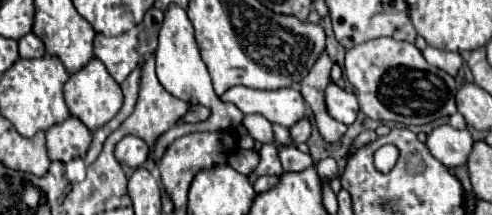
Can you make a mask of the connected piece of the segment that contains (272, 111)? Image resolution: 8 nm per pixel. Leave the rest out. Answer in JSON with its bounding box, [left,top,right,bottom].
[220,85,306,127]

